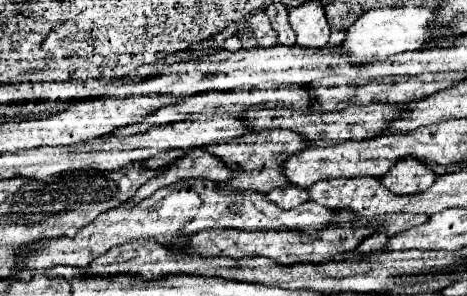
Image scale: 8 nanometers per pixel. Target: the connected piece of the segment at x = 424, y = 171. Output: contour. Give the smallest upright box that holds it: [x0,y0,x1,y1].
[381,158,437,194]

